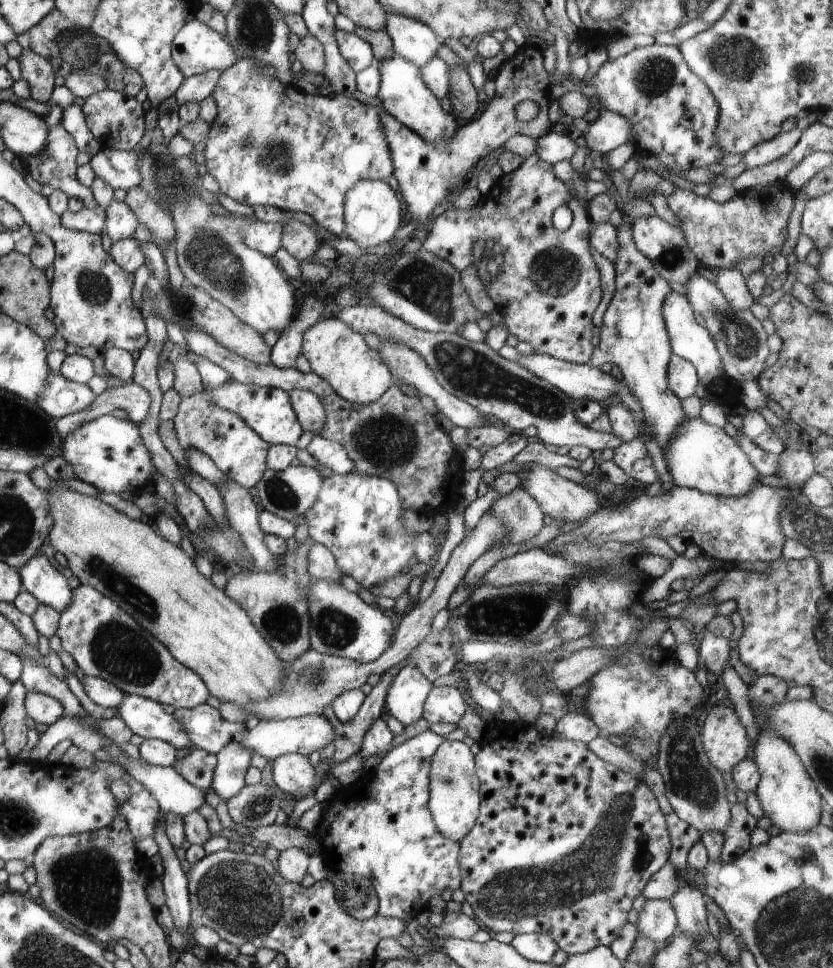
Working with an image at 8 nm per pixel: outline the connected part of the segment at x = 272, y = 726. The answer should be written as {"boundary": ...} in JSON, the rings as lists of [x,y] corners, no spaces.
{"boundary":[[[304,716],[294,719],[284,720],[260,720],[250,724],[250,729],[246,732],[242,744],[253,755],[257,753],[273,761],[284,754],[299,753],[303,756],[310,756],[313,752],[322,751],[326,744],[334,740],[334,726],[326,716]]]}

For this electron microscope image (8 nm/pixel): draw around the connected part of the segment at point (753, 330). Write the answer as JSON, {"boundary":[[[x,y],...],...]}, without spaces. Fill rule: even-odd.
{"boundary":[[[699,273],[688,278],[684,288],[686,288],[685,297],[690,302],[693,312],[700,314],[706,321],[704,328],[710,332],[716,349],[720,352],[723,368],[729,379],[739,382],[757,380],[766,369],[765,360],[771,353],[768,344],[769,336],[762,322],[752,314],[750,309],[734,310],[716,284],[706,280]]]}

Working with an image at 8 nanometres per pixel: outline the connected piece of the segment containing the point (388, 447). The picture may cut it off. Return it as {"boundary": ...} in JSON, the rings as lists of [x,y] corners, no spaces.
{"boundary":[[[191,326],[182,330],[188,345],[188,351],[220,365],[232,379],[249,385],[284,390],[288,393],[295,389],[308,390],[318,396],[326,412],[326,422],[320,432],[320,437],[338,442],[346,450],[348,458],[354,464],[354,473],[362,476],[380,476],[388,478],[396,486],[404,509],[415,511],[419,515],[434,516],[434,512],[449,512],[459,506],[461,486],[463,484],[464,461],[455,448],[449,434],[436,422],[435,416],[428,413],[417,396],[408,396],[394,384],[372,404],[352,404],[338,396],[328,382],[312,372],[300,372],[296,368],[279,368],[272,364],[259,365],[236,353],[225,346],[219,345],[207,332]]]}

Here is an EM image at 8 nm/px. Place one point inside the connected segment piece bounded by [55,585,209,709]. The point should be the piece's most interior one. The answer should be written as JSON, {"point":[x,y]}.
{"point":[107,643]}

